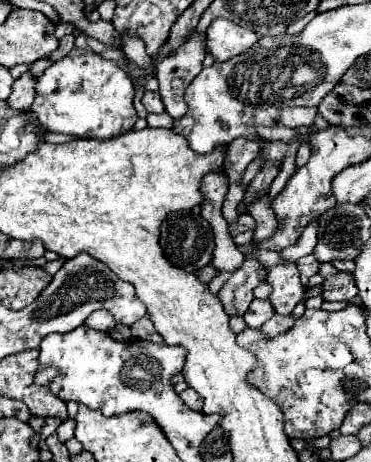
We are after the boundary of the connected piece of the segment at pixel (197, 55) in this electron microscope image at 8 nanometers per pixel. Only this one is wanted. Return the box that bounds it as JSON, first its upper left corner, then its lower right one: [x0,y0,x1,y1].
[155,31,205,119]

